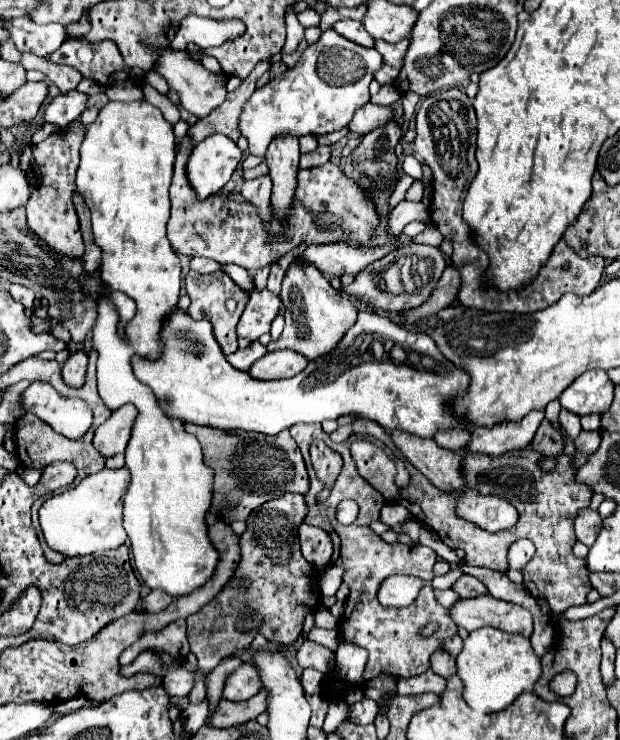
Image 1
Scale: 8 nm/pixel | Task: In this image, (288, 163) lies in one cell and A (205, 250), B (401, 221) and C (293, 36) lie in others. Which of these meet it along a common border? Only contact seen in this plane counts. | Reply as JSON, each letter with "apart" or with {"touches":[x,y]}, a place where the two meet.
{"A":{"touches":[291,203]},"B":"apart","C":"apart"}

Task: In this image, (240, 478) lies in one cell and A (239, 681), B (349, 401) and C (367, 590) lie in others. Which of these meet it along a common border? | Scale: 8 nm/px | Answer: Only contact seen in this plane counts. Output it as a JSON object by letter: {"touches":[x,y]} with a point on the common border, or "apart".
{"A":"apart","B":{"touches":[236,429]},"C":{"touches":[303,459]}}

